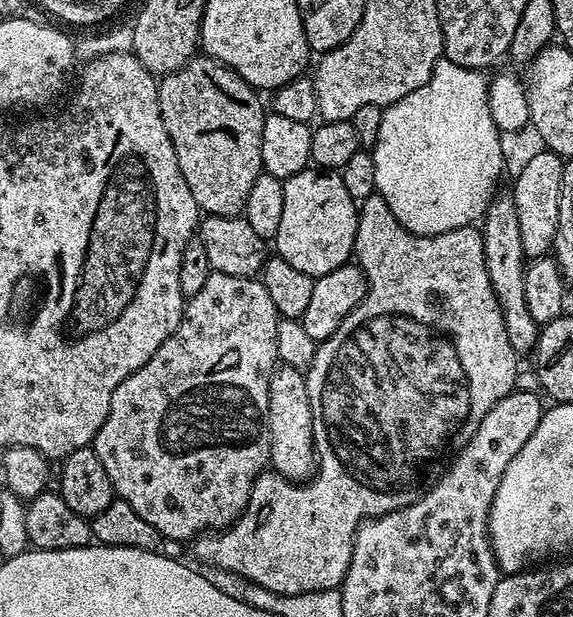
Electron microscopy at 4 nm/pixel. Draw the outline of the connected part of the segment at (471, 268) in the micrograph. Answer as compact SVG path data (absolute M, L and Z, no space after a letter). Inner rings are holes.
M374 195L365 200L359 201L358 211L356 214L356 247L354 249L355 263L359 264L360 269L364 271L364 276L368 279L368 292L362 298L362 302L330 334L328 340L321 340L316 345L316 353L312 359L312 364L306 369L306 379L308 381L308 397L310 398L310 410L312 411L312 444L316 448L316 458L318 467L314 475L307 482L297 482L288 480L280 476L274 470L265 470L261 472L258 479L252 484L252 493L248 499L248 505L235 524L229 524L226 528L213 531L211 534L201 534L195 537L196 556L204 564L213 564L216 568L221 568L224 572L237 572L240 576L245 576L248 584L257 584L266 590L274 590L274 594L283 596L293 596L303 592L321 592L331 588L339 589L344 583L344 576L348 573L350 558L352 557L352 547L356 537L356 529L364 523L365 520L371 520L373 516L385 516L388 512L393 512L399 508L410 506L418 502L440 481L440 477L448 470L448 465L456 459L458 453L464 449L474 438L482 418L492 407L502 398L506 398L517 387L516 384L516 360L518 353L514 346L510 346L510 338L506 338L506 326L502 318L500 304L496 300L496 295L490 282L490 274L486 270L486 254L484 253L484 233L479 227L469 226L467 228L455 228L449 232L443 232L437 236L419 236L410 230L406 230L390 214L390 206L380 195ZM428 328L437 328L442 335L448 336L452 345L445 346L442 356L446 360L456 362L456 372L464 376L465 392L456 392L460 388L458 381L448 380L443 384L440 380L432 377L432 371L436 368L436 355L439 354L440 348L432 344L432 332ZM413 330L420 331L420 336L414 336ZM376 404L384 404L388 412L372 412ZM352 408L364 408L368 412L352 412Z

